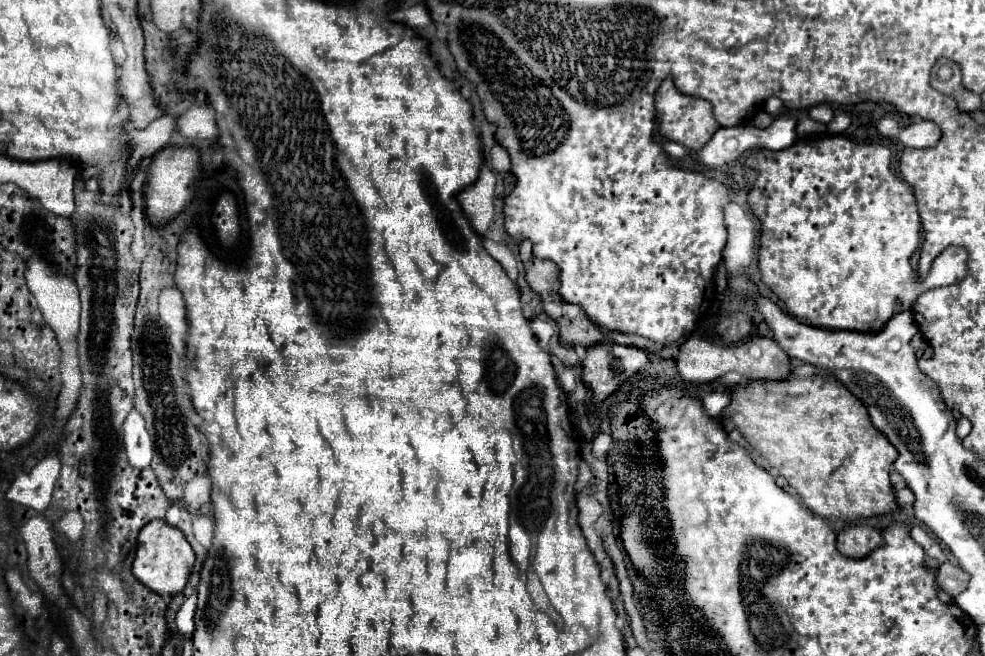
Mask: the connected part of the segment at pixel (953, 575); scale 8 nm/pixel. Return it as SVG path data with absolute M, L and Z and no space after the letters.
M943 562L939 566L939 574L937 574L937 584L941 586L941 590L945 590L951 598L955 598L957 594L961 594L967 584L969 584L969 574L965 574L965 570L961 570L959 566L951 564L951 562Z

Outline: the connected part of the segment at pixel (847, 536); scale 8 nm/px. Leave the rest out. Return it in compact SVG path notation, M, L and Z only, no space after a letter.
M849 526L837 538L839 552L851 558L865 558L865 554L871 554L873 548L881 544L883 544L881 532L869 526Z

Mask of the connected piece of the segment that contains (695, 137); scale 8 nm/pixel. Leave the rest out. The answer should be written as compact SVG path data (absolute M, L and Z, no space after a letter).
M665 78L657 90L655 96L655 106L657 106L657 120L659 120L659 132L667 140L673 140L689 150L701 150L713 136L713 132L719 130L717 120L713 118L711 102L697 98L697 96L687 96L671 84L671 78Z

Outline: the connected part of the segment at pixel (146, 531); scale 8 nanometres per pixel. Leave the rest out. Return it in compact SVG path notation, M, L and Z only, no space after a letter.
M153 520L141 528L137 556L133 562L133 574L153 592L161 596L179 594L187 584L193 562L195 562L195 552L179 528L169 526L165 520Z

